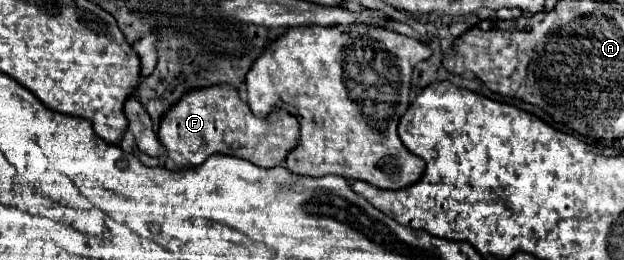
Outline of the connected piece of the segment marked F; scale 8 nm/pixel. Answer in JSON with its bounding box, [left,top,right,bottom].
[158,83,298,171]

